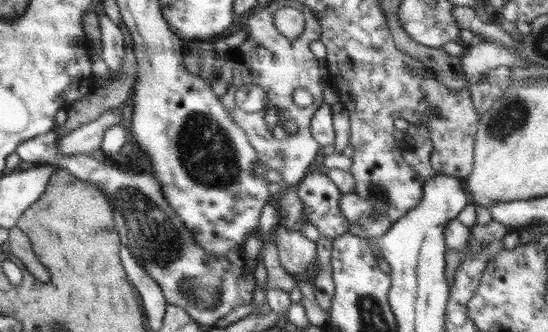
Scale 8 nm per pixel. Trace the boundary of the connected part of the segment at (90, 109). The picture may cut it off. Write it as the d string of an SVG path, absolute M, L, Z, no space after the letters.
M123 20L119 21L118 26L123 32L123 40L127 48L121 72L110 78L102 88L95 89L89 95L71 104L65 123L53 128L59 135L69 134L75 128L99 118L99 115L107 110L121 109L122 103L132 93L133 86L137 82L137 59L135 59L135 49L133 49L133 37Z

